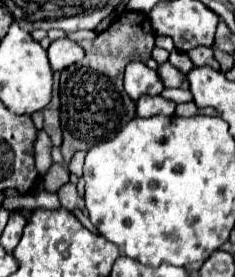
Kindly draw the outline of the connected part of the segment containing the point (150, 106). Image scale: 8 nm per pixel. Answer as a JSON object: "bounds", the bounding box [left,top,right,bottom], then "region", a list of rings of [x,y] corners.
{"bounds":[137,97,175,117],"region":[[[141,97],[137,101],[137,115],[139,117],[153,117],[153,115],[165,115],[165,117],[171,117],[175,113],[175,103],[173,101],[167,101],[163,97]]]}

